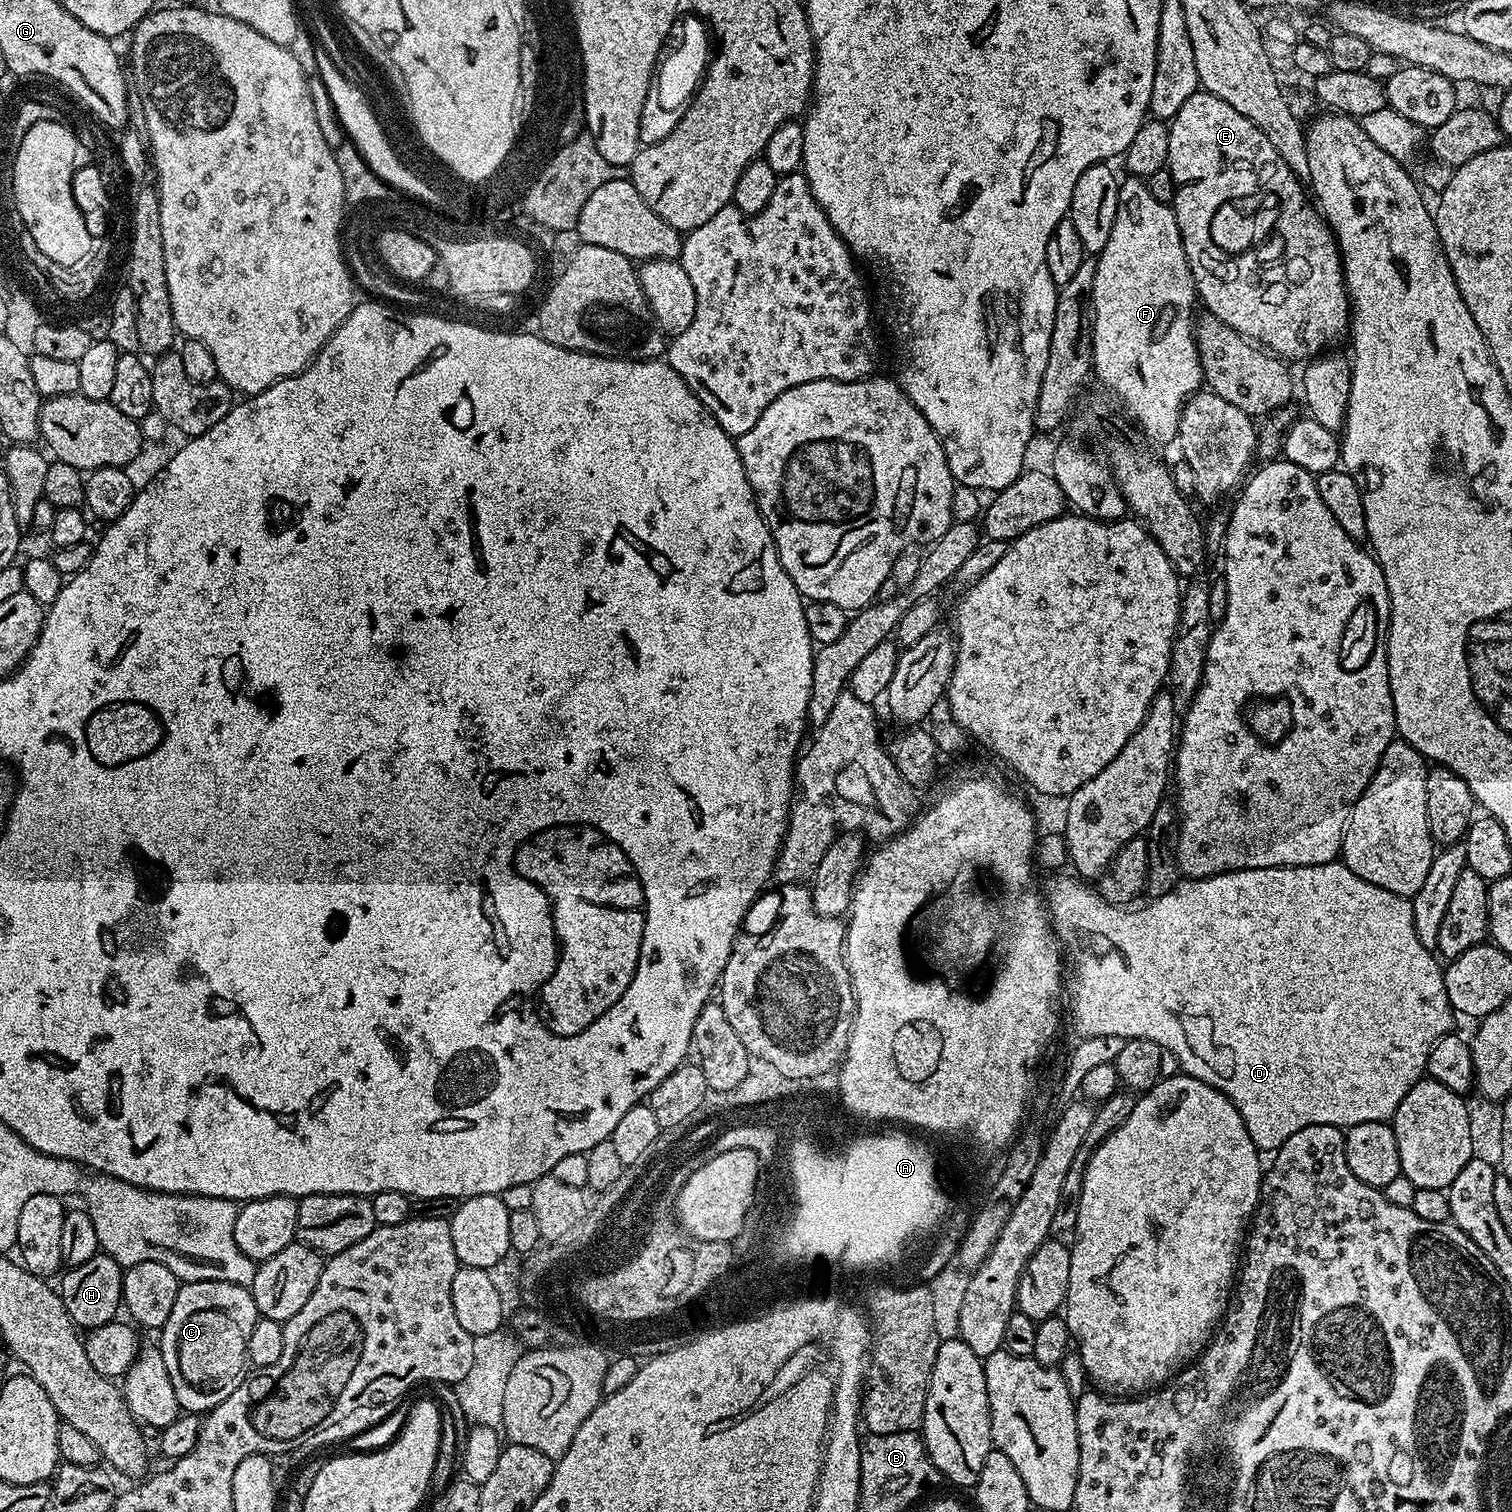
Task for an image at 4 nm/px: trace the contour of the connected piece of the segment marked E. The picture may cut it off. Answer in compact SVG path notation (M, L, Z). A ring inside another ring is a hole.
M1197 90L1194 94L1190 94L1190 98L1186 98L1186 103L1182 106L1182 110L1178 110L1178 114L1168 124L1168 133L1170 134L1170 150L1168 151L1168 163L1166 165L1168 173L1174 178L1176 183L1176 193L1172 199L1172 209L1176 211L1176 221L1178 222L1178 230L1182 234L1182 246L1186 250L1186 262L1190 266L1190 274L1194 278L1196 283L1196 294L1201 305L1204 304L1211 315L1217 316L1222 322L1226 322L1226 326L1230 326L1235 332L1240 332L1242 335L1247 336L1249 340L1255 342L1257 345L1263 346L1265 349L1271 350L1275 355L1283 358L1285 361L1293 362L1292 360L1300 360L1299 362L1307 361L1309 358L1315 358L1325 351L1340 335L1347 333L1350 328L1350 301L1348 299L1348 288L1344 284L1344 262L1340 258L1340 247L1336 244L1336 237L1332 235L1332 230L1328 226L1327 220L1318 211L1317 205L1310 199L1309 193L1302 185L1301 177L1295 176L1290 170L1290 166L1286 166L1286 162L1282 162L1282 154L1278 154L1278 150L1274 150L1274 146L1270 143L1270 138L1266 138L1266 134L1262 134L1262 130L1258 130L1258 126L1254 126L1254 122L1250 122L1250 118L1246 118L1242 114L1238 114L1238 110L1234 110L1234 106L1230 106L1230 102L1222 102L1222 98L1218 98L1214 94L1205 92L1203 90ZM1226 180L1232 180L1228 182L1228 188L1236 190L1238 194L1244 194L1246 198L1246 192L1250 194L1248 196L1248 208L1244 204L1244 208L1238 208L1242 212L1242 216L1250 210L1252 206L1252 220L1246 218L1250 224L1252 224L1252 252L1258 252L1262 250L1268 242L1270 242L1270 236L1274 232L1274 226L1276 226L1276 212L1280 210L1280 304L1262 304L1258 298L1252 298L1252 296L1244 296L1244 294L1236 294L1236 284L1230 284L1230 276L1224 272L1218 272L1218 274L1212 274L1210 272L1210 264L1214 264L1214 260L1218 256L1214 256L1214 250L1220 254L1220 264L1230 260L1218 246L1218 242L1214 240L1214 234L1210 234L1210 214L1214 212L1220 212L1226 204Z

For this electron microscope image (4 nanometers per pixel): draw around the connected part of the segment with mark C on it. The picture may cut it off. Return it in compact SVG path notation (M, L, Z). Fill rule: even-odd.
M221 1280L181 1283L178 1298L174 1298L174 1310L170 1310L170 1318L166 1318L164 1327L159 1329L158 1347L162 1362L166 1362L166 1371L170 1373L174 1394L178 1394L178 1402L185 1413L211 1412L218 1402L230 1398L230 1394L244 1383L249 1367L248 1343L257 1319L256 1303L249 1289Z

